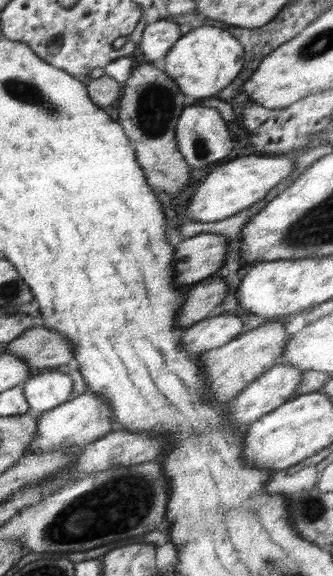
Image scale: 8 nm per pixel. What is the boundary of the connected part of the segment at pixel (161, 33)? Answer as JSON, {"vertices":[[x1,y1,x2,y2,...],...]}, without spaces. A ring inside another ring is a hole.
{"vertices":[[173,18,161,19,148,24,141,37,141,52,152,62,161,59,172,51,179,37,182,37,179,33,179,25]]}

